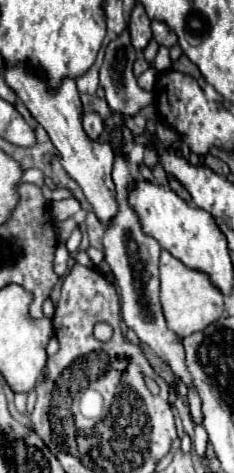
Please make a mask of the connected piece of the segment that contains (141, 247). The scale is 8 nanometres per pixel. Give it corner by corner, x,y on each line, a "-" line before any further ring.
115,153
111,175
115,181
115,199
119,201
119,213
115,213
115,217
111,219
111,225
105,225
103,247
105,247
105,261
109,263
115,279
117,279
119,291
121,291
123,321
127,323
129,329
133,329
137,333
141,343
147,343
169,365
173,375
179,377
187,385
191,419
195,425
201,425
203,423
201,401
199,401
199,393
195,393
195,389
191,389
191,373
187,373
183,343
171,329
167,329
165,317
161,311
161,303
159,303
159,253
161,253
161,247
153,237
143,233
139,217
137,217
135,209
131,209
129,199
127,199
133,185
137,181
141,181
141,167
139,167
139,163
133,163
129,159
129,155

